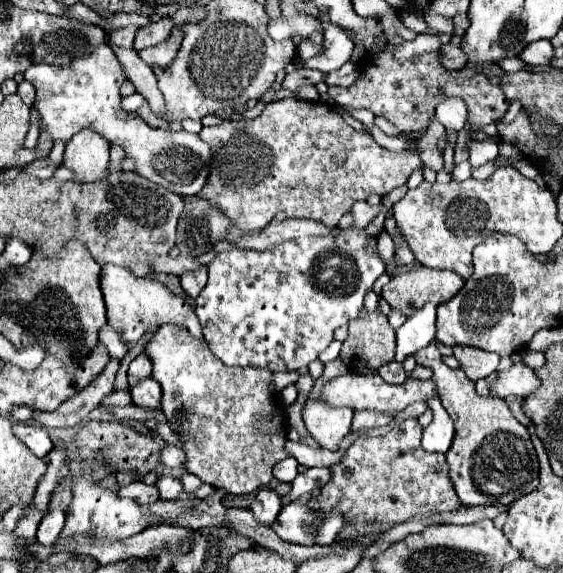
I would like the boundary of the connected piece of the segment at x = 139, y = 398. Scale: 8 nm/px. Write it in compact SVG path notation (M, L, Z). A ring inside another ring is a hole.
M144 379L142 383L130 389L130 395L132 395L134 405L138 407L160 407L162 391L154 379Z

